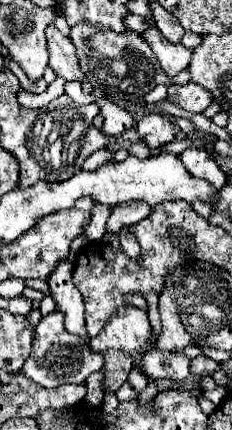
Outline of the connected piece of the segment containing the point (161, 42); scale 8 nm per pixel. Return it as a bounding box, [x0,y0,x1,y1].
[143,16,191,76]

